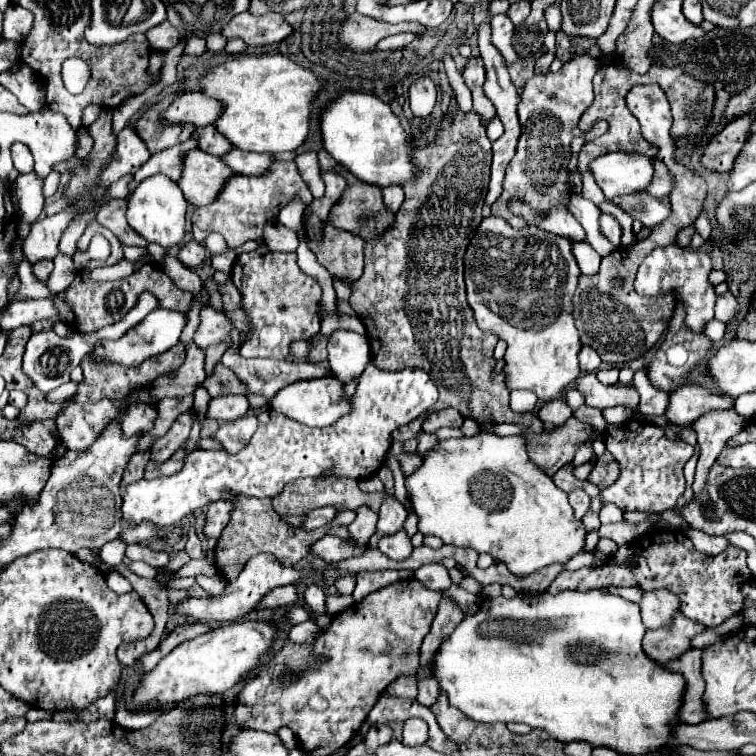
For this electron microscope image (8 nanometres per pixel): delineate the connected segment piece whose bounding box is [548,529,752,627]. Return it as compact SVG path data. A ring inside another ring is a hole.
M652 529L644 537L636 539L632 543L634 555L622 565L614 565L612 561L600 565L600 567L582 567L578 571L562 571L552 585L548 587L548 593L560 593L562 589L600 589L600 587L630 587L638 585L644 591L656 591L656 589L668 589L670 593L680 597L680 611L704 625L704 627L718 627L722 621L732 617L744 607L744 597L740 595L742 584L751 580L752 576L746 567L746 551L740 547L728 547L724 553L716 557L708 557L700 553L694 543L688 539L688 535L680 531L656 531Z

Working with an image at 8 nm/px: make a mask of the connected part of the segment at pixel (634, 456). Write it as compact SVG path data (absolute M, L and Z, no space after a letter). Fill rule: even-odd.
M628 419L624 427L610 425L604 435L606 449L614 455L614 459L620 463L620 479L602 489L600 501L602 507L608 503L614 503L622 511L648 511L648 513L662 513L668 509L674 509L676 499L684 493L686 481L682 475L684 463L694 453L694 447L686 441L672 441L668 439L666 431L658 425Z

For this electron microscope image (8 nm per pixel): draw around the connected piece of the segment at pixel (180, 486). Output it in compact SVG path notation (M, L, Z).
M372 361L360 375L354 393L352 415L340 419L326 429L312 429L280 415L274 409L258 413L258 429L250 443L236 455L224 449L196 449L192 451L182 471L170 477L142 479L132 483L124 493L122 513L124 521L152 521L158 527L178 525L184 515L208 507L214 501L234 501L236 495L246 497L276 497L286 483L298 477L372 477L384 463L392 445L392 431L408 425L438 401L434 381L422 369L404 369L400 373L378 369Z

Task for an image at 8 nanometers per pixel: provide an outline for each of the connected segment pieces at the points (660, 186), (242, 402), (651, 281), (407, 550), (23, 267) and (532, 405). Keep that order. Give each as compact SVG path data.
M654 159L654 163L656 163L656 175L654 175L654 181L646 189L646 193L655 198L670 197L674 189L674 177L672 173L668 173L664 163L658 163L658 159Z
M224 395L216 397L208 405L208 417L222 419L222 421L236 421L244 417L250 409L250 401L244 395Z
M678 245L658 247L640 263L634 287L636 287L636 293L640 295L676 297L676 303L684 305L686 327L692 333L704 333L706 323L714 317L714 305L716 305L716 291L714 291L714 285L708 281L710 271L712 271L712 261L706 251L682 249Z
M398 531L398 533L394 533L394 535L382 537L380 543L378 543L378 549L380 549L386 557L390 557L390 559L394 559L394 561L404 561L404 559L410 557L410 553L412 553L414 547L412 547L410 537L406 535L406 531Z
M22 257L20 267L18 267L18 275L20 275L20 291L18 291L18 299L30 297L30 299L42 299L42 297L52 297L46 283L40 283L32 277L32 265Z
M512 391L510 393L510 407L516 413L528 413L534 411L538 405L536 395L532 395L530 391Z

